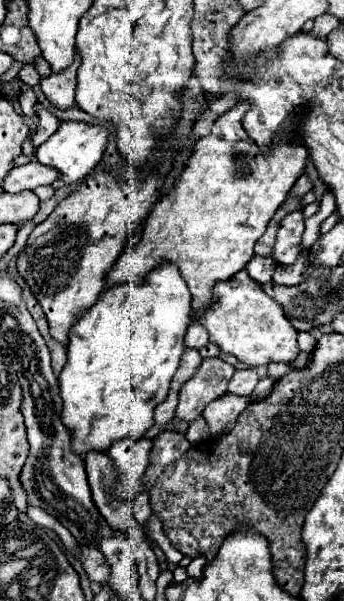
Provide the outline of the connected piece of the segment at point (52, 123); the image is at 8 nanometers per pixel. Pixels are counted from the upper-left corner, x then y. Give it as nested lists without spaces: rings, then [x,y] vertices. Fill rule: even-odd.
[[[38,103],[37,106],[40,123],[32,136],[32,144],[38,148],[57,130],[59,121],[42,104]]]

